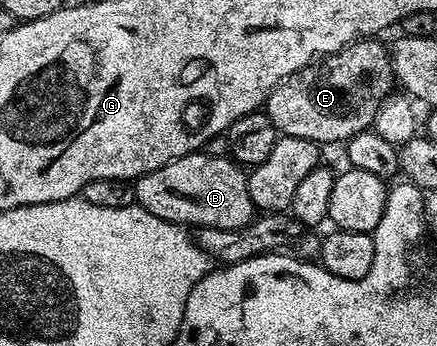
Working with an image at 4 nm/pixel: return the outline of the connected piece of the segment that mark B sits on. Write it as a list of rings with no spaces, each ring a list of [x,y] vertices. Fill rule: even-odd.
[[[206,151],[188,153],[135,178],[134,188],[137,205],[181,227],[244,228],[258,213],[250,199],[248,173],[228,157],[212,157]]]

